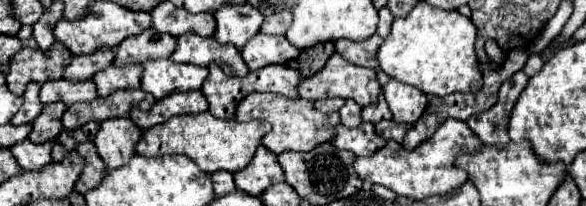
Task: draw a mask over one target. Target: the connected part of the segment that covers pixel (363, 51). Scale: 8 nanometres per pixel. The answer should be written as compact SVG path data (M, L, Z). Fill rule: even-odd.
M372 34L366 40L348 40L348 38L340 38L336 40L336 52L346 58L348 62L356 64L356 66L364 66L364 68L376 68L376 50L380 48L382 38L378 34Z

